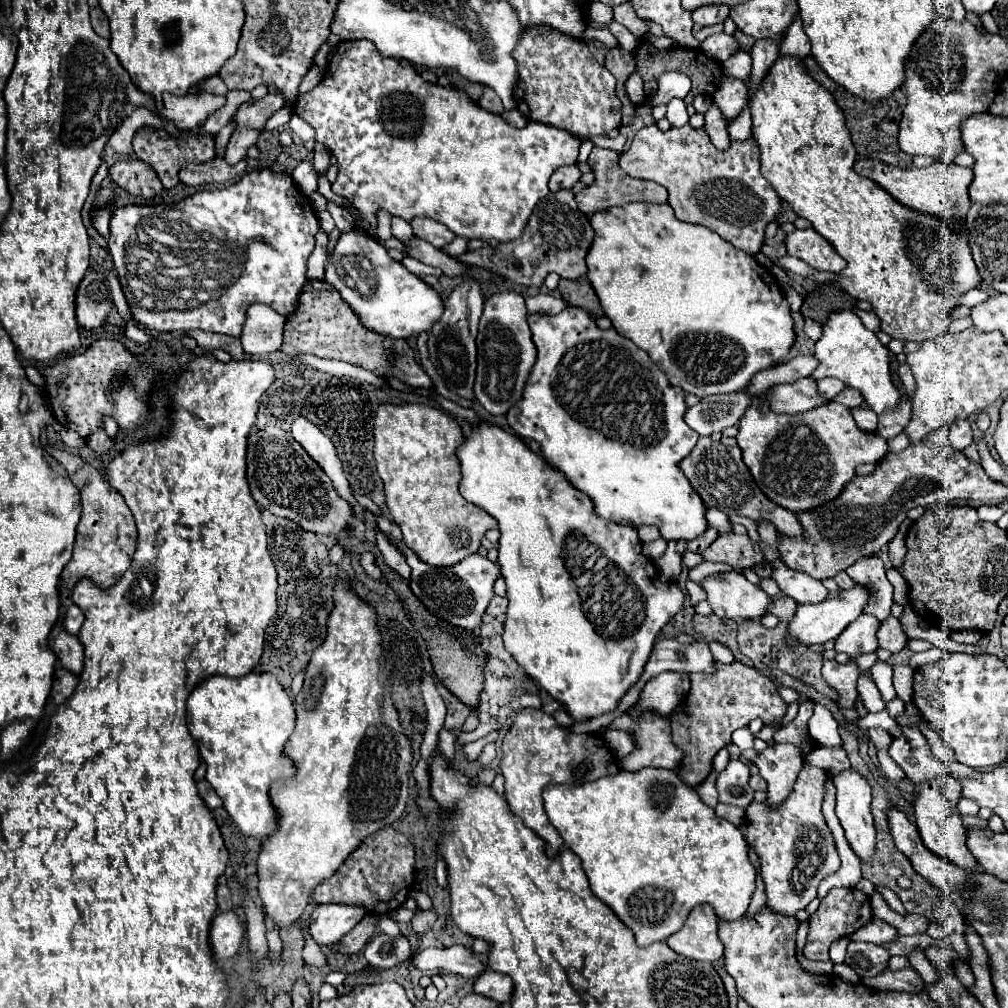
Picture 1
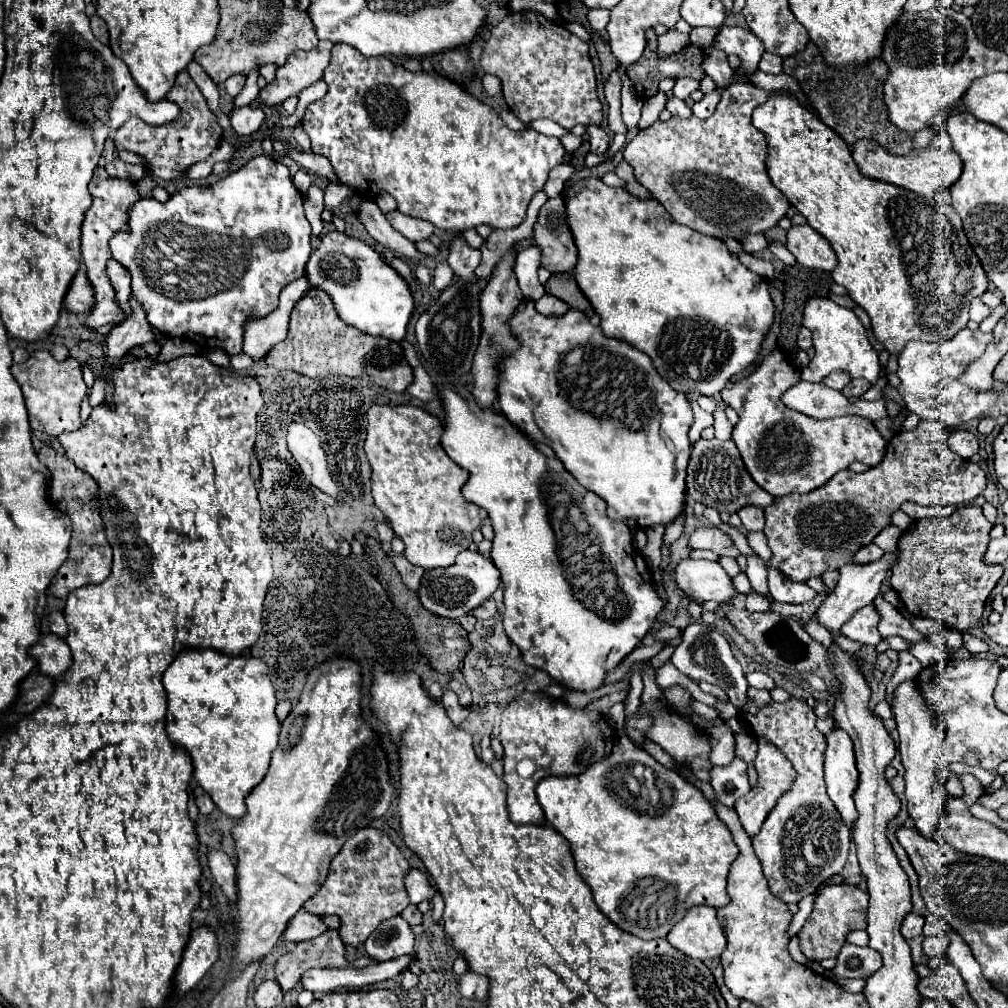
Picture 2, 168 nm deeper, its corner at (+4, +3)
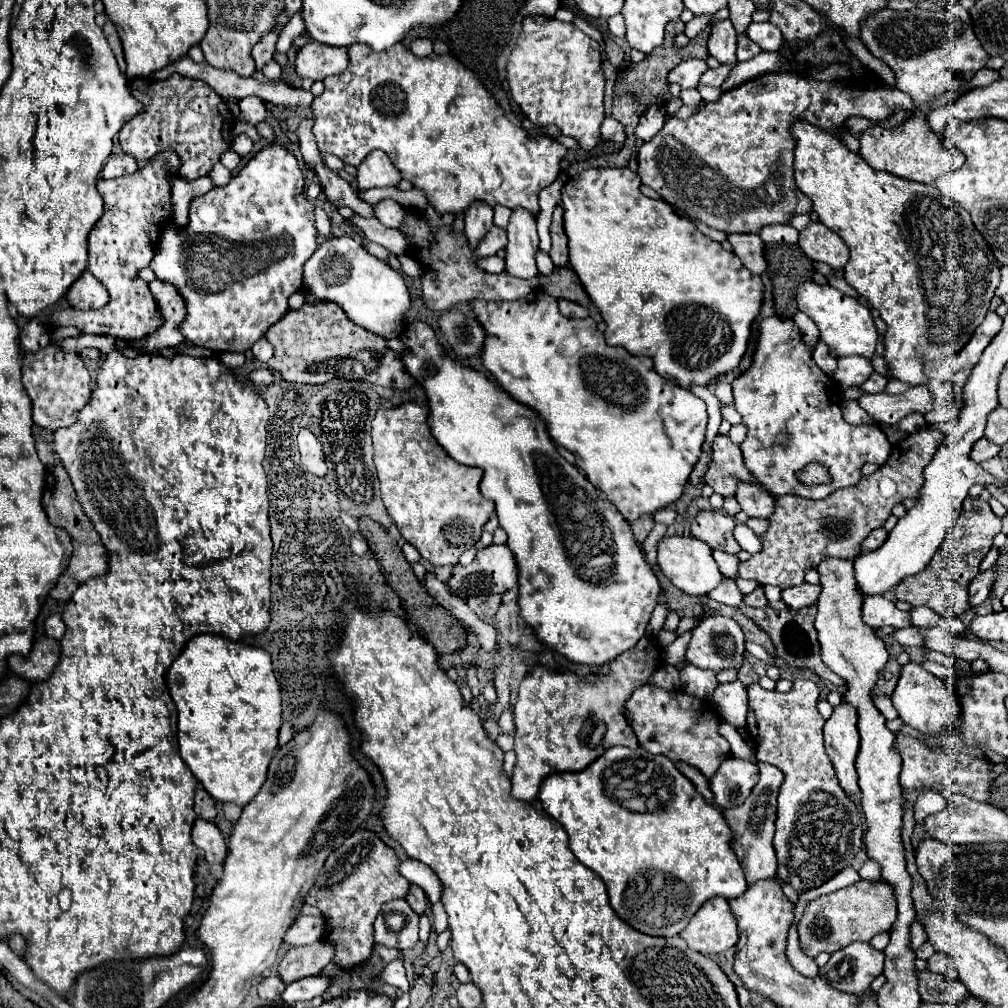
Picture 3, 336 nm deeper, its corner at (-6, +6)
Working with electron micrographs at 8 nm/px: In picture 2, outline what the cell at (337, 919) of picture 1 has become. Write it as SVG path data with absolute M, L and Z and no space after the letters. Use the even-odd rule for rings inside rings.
M300 911L298 915L294 915L288 921L288 927L284 931L284 939L292 941L292 943L300 943L300 941L314 939L314 937L322 935L324 931L326 931L326 925L322 923L322 919L318 915L312 915L308 911Z

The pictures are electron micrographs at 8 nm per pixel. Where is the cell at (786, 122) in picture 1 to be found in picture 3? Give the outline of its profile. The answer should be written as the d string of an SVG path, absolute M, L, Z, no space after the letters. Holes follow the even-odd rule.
M794 120L792 122L792 138L796 140L796 148L794 148L794 180L796 180L796 186L800 188L800 192L804 196L808 196L812 200L812 210L818 214L820 222L824 226L828 226L830 230L834 230L838 236L842 236L842 240L848 244L850 248L850 260L848 264L844 266L844 280L862 296L866 298L878 312L880 312L880 318L886 322L886 336L884 336L884 358L890 366L890 374L892 378L898 378L898 380L904 380L908 382L910 386L918 386L926 380L924 372L922 372L922 358L950 358L954 356L956 352L960 352L964 348L964 344L970 340L970 336L974 334L974 330L978 328L978 324L986 318L986 312L988 312L988 304L994 296L994 290L998 288L1000 284L1000 266L990 250L990 246L986 244L986 240L982 238L982 234L976 230L976 226L972 224L968 212L964 208L956 208L952 200L948 200L946 196L940 196L940 192L936 192L934 186L928 186L928 184L920 184L920 182L910 182L910 180L904 180L904 178L898 178L894 174L882 174L882 172L876 172L860 154L856 152L850 152L846 148L844 142L838 140L838 136L834 136L832 132L828 130L822 130L820 126L814 126L810 124L808 120Z

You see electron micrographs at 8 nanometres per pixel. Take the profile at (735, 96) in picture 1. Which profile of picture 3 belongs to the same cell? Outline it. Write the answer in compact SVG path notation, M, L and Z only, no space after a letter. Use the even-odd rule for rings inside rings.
M720 20L712 26L710 40L708 40L708 52L714 56L720 64L730 64L734 66L736 60L736 40L738 34L732 26L730 20Z

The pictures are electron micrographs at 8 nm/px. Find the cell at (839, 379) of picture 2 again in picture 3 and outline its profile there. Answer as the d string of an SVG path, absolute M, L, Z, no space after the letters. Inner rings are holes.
M848 356L848 358L838 358L838 368L832 374L832 378L842 386L860 386L868 376L874 372L870 360L864 360L862 356Z

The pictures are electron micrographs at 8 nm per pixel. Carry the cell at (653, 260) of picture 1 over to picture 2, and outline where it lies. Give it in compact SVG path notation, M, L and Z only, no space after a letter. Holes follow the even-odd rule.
M600 177L572 183L566 189L564 205L566 223L578 247L574 279L600 315L606 337L626 341L646 353L662 379L684 395L718 395L732 375L744 371L758 357L760 343L774 317L768 283L734 259L720 239L674 223L654 199L644 201L626 189L608 187Z

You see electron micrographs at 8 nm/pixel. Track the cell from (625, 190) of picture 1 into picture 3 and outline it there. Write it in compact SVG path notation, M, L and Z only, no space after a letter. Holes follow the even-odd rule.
M606 118L600 126L600 132L605 142L612 141L623 144L626 140L625 127L614 118Z

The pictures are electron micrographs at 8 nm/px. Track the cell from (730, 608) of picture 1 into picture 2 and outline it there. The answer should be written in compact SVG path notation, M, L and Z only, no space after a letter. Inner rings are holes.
M682 559L674 569L676 585L694 601L718 601L728 603L738 593L732 587L732 579L722 571L720 563L704 559Z

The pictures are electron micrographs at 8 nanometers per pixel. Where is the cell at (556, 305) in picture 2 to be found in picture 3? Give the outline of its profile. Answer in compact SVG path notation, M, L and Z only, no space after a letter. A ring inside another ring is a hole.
M564 298L558 300L558 308L568 318L586 318L588 316L588 310L584 306L580 306L576 302L570 302L570 300L564 300Z

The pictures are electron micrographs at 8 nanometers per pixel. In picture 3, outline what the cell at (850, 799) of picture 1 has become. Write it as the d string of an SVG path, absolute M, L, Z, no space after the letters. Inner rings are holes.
M840 704L834 708L834 714L826 720L824 726L826 754L830 756L840 786L848 796L860 792L856 776L856 752L860 750L860 734L856 720L856 710L848 704Z

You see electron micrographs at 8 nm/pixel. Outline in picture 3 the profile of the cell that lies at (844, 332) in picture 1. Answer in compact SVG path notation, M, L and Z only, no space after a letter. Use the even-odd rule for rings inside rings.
M804 282L798 286L798 308L802 312L806 312L814 324L820 330L820 338L828 344L828 348L838 356L862 356L872 360L874 358L874 350L876 350L876 340L878 340L878 330L874 326L872 314L870 310L860 304L856 298L850 298L846 294L842 294L840 290L832 288L832 286L820 286L816 282Z

